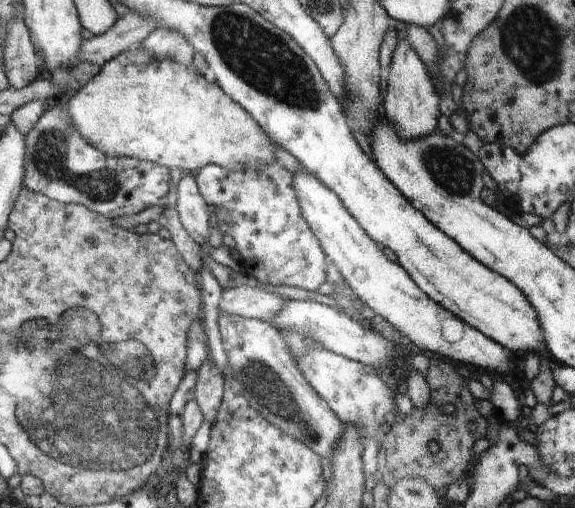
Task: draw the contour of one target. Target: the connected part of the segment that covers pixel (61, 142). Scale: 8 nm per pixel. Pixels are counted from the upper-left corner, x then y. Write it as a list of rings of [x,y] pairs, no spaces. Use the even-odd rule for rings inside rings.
[[[67,106],[47,111],[27,136],[25,187],[63,204],[80,204],[107,218],[140,214],[151,206],[165,208],[170,169],[135,157],[109,156],[86,141],[73,126]]]

